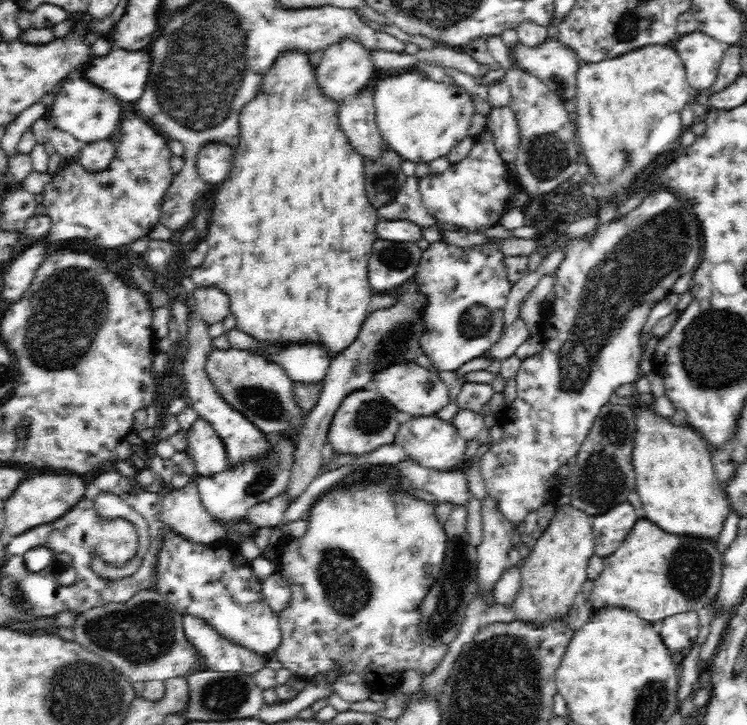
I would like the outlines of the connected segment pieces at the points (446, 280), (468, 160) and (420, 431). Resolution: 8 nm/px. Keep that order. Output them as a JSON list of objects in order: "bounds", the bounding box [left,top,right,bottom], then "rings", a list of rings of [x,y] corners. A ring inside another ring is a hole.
[{"bounds":[417,237,512,372],"rings":[[[485,237],[482,244],[474,246],[439,241],[421,250],[417,272],[429,300],[422,351],[435,370],[454,372],[484,355],[504,334],[505,306],[512,284],[504,264],[507,254],[501,240]]]},{"bounds":[419,130,519,233],"rings":[[[485,130],[475,136],[475,140],[475,145],[464,160],[451,163],[448,170],[444,170],[444,172],[430,172],[428,175],[419,178],[419,191],[424,206],[437,222],[454,227],[458,226],[461,230],[471,233],[486,230],[486,228],[496,225],[501,220],[506,196],[510,193],[512,185],[519,184],[517,177],[508,170],[506,162],[501,160],[500,154],[496,151],[492,134]]]},{"bounds":[395,415,467,471],"rings":[[[436,415],[417,416],[399,426],[395,443],[400,444],[412,461],[425,468],[438,471],[453,471],[464,467],[467,440],[464,440],[454,425]]]}]

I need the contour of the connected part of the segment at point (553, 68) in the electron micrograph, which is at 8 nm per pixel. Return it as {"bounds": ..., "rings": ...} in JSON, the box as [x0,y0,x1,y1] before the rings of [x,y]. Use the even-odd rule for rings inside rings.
{"bounds":[509,36,582,102],"rings":[[[546,36],[546,40],[536,45],[524,44],[519,40],[517,47],[509,51],[516,68],[539,78],[550,91],[565,102],[574,99],[574,72],[582,62],[566,45]]]}

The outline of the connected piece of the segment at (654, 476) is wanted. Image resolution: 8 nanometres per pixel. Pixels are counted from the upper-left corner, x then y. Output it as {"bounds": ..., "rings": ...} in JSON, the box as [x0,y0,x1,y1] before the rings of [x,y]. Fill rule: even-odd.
{"bounds":[632,397,731,546],"rings":[[[644,397],[643,405],[635,413],[637,429],[632,465],[636,474],[634,491],[641,501],[641,516],[668,535],[704,539],[717,546],[731,508],[723,482],[715,476],[711,452],[696,431],[688,425],[675,425],[670,418],[654,415],[651,406],[649,398]]]}

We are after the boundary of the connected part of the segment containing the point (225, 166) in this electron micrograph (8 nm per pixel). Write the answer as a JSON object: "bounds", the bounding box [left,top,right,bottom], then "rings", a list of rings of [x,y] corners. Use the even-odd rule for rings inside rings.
{"bounds":[197,143,234,182],"rings":[[[209,143],[197,154],[197,171],[206,182],[224,182],[232,170],[234,148],[223,143]]]}

